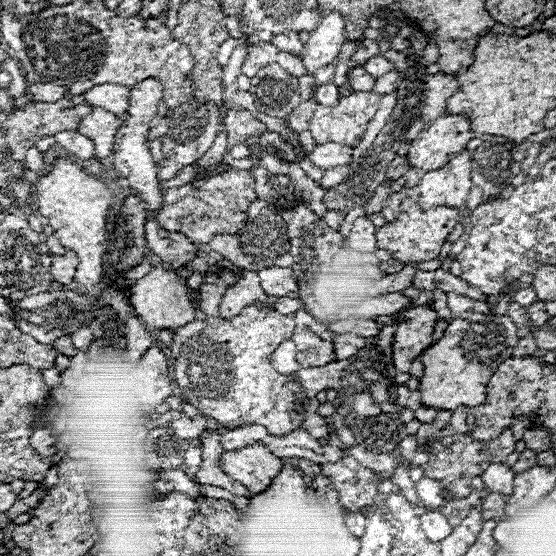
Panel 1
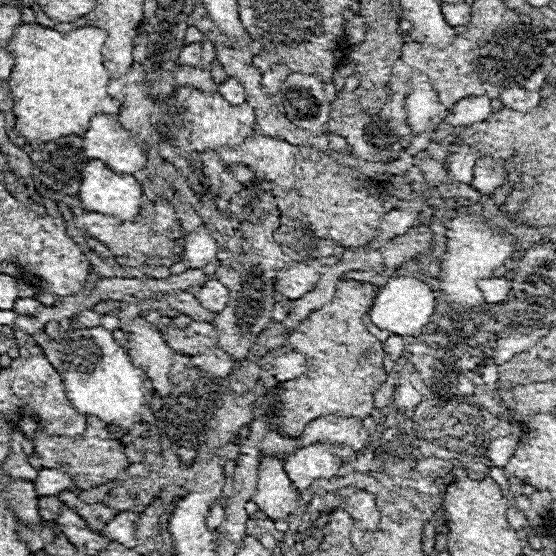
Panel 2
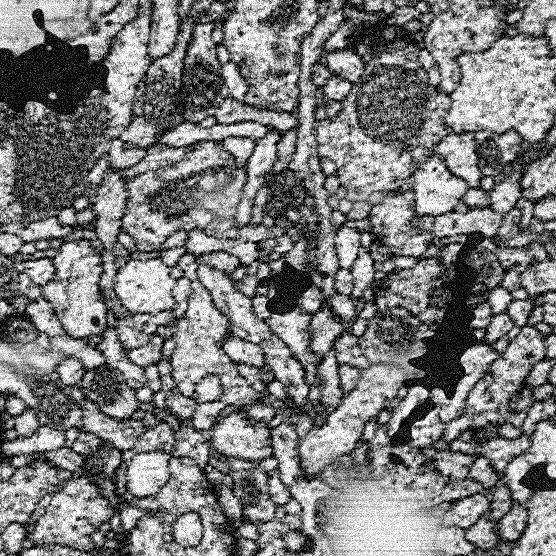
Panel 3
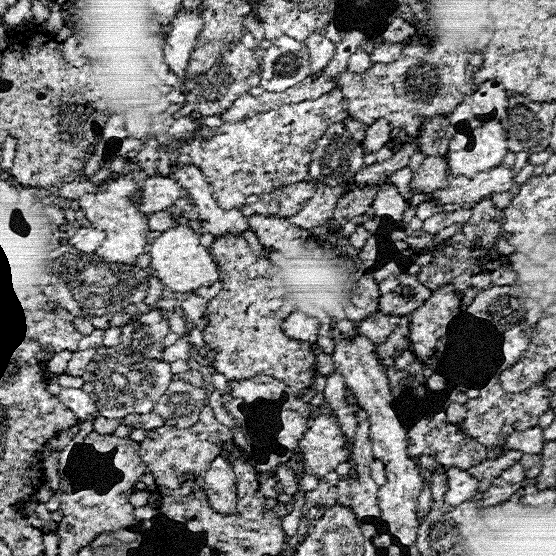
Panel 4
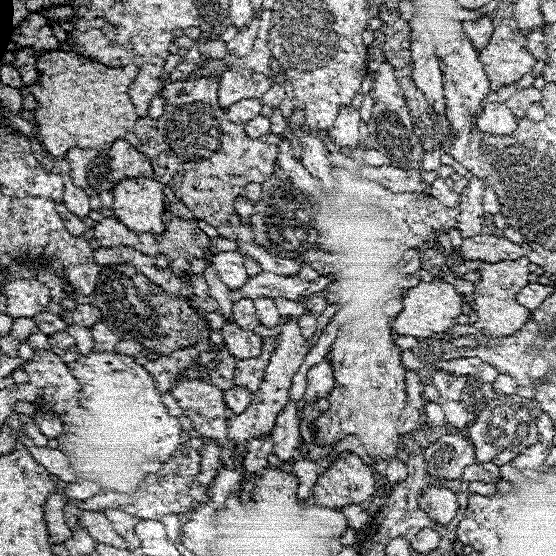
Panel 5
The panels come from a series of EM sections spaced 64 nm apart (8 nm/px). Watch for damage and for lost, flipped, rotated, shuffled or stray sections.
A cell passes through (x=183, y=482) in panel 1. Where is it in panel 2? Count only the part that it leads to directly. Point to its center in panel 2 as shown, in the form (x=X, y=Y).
(x=365, y=515)

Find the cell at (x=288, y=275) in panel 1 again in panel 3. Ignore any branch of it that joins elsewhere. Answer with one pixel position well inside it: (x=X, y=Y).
(x=221, y=261)

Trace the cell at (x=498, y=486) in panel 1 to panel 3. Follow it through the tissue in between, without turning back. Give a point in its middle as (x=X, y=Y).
(x=482, y=472)

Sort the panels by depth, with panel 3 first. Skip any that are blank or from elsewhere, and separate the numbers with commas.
3, 5, 4, 2, 1

